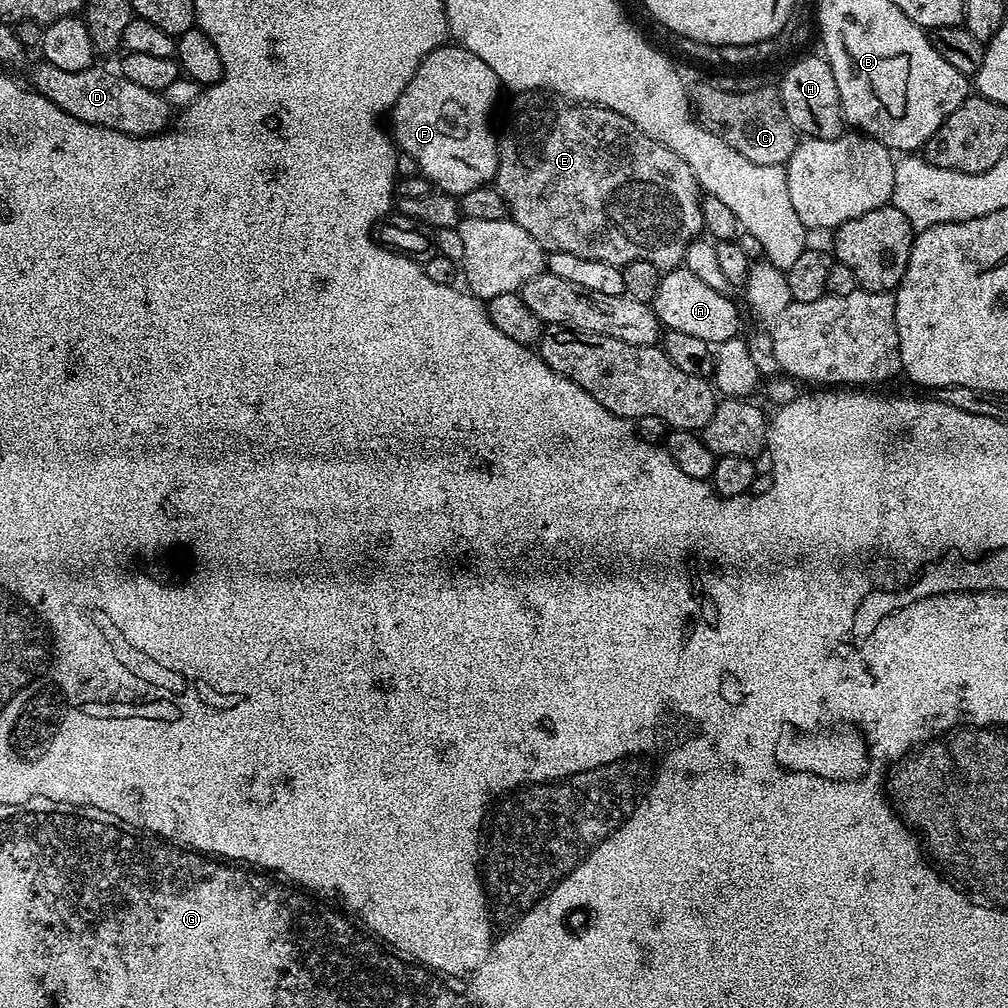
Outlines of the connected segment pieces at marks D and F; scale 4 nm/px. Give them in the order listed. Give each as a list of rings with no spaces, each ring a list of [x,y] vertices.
[[[39,63],[32,68],[31,87],[39,96],[54,102],[54,106],[66,110],[66,114],[87,124],[131,136],[150,136],[165,131],[168,104],[161,93],[146,90],[146,86],[137,86],[115,71],[103,72],[99,66],[86,70],[58,70],[58,66],[53,64]]]
[[[459,46],[435,48],[418,66],[414,78],[410,78],[406,90],[402,90],[396,105],[390,109],[390,135],[395,147],[410,154],[410,158],[418,162],[420,175],[449,196],[459,198],[470,190],[491,185],[496,178],[500,145],[497,133],[492,133],[491,126],[484,124],[488,120],[484,113],[484,76],[486,69],[478,54],[470,54]]]

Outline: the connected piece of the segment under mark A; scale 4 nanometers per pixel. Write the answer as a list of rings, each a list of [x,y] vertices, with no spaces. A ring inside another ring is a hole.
[[[683,266],[667,269],[658,282],[658,294],[652,299],[652,309],[656,317],[667,330],[679,330],[694,338],[702,338],[710,346],[726,342],[730,338],[740,336],[740,312],[731,300],[728,292],[714,290],[714,286],[706,286],[695,274]]]

